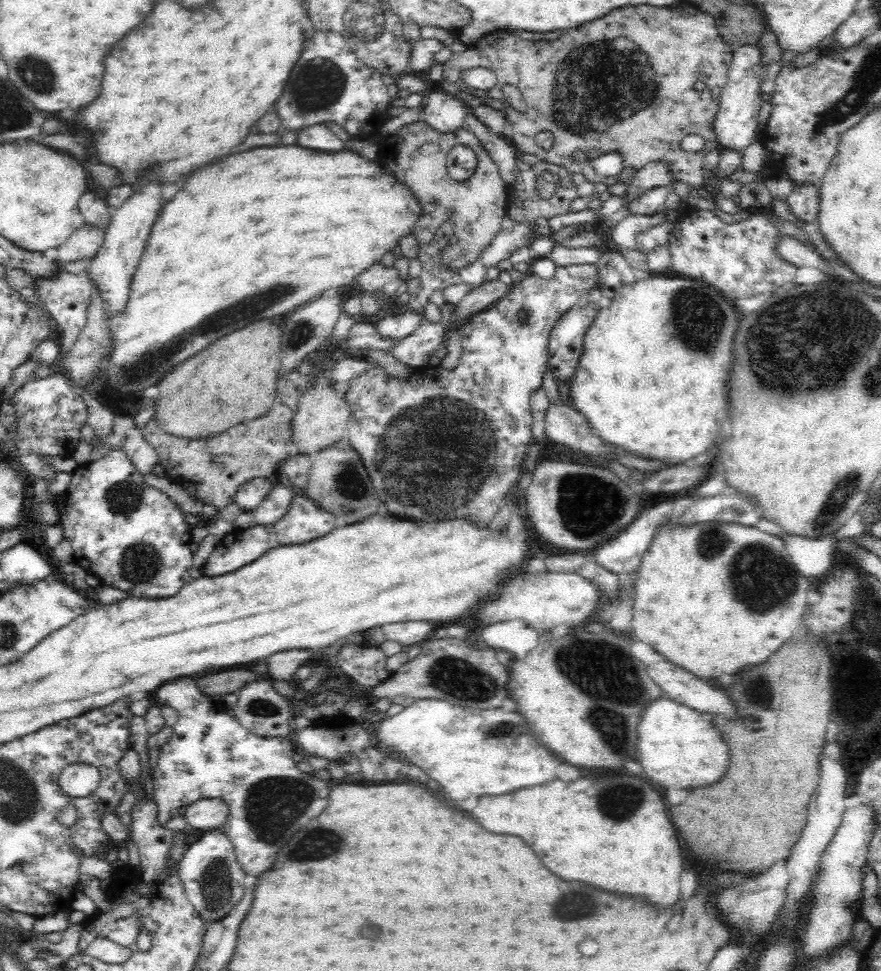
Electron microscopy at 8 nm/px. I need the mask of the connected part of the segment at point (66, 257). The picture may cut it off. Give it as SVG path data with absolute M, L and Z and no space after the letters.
M82 225L66 242L57 248L57 263L63 265L76 260L92 259L104 242L105 231L90 225Z

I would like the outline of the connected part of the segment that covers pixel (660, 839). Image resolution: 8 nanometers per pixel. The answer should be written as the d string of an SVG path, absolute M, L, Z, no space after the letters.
M598 772L598 784L596 784L596 778L580 778L568 786L564 786L562 780L550 781L548 784L544 783L536 785L530 788L523 788L518 792L512 792L512 794L501 794L500 796L484 796L480 798L478 806L474 808L474 818L476 822L480 822L482 826L486 826L488 832L494 832L494 834L512 834L512 836L520 836L522 840L526 840L526 844L530 848L534 848L534 852L538 854L538 858L542 860L542 864L552 872L556 874L558 878L564 878L568 882L586 882L586 884L592 884L596 888L602 888L602 890L608 890L608 892L620 892L620 894L630 894L630 896L640 896L644 898L646 902L650 902L652 906L656 908L668 908L672 904L676 904L678 896L680 896L680 874L685 870L686 866L683 864L684 858L682 857L682 848L680 847L680 838L677 834L677 830L669 817L669 811L666 811L666 800L664 792L655 787L648 779L640 780L640 778L634 778L633 774L629 773L616 773L602 776Z

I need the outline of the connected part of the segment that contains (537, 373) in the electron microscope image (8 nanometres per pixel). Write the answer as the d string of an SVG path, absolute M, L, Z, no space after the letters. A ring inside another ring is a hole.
M585 264L557 266L554 276L550 279L542 279L530 272L526 274L524 279L515 282L504 298L495 302L485 311L475 313L465 324L462 324L459 328L462 354L458 364L452 370L446 370L440 365L435 368L417 367L416 369L412 368L411 374L406 379L394 379L388 377L387 372L380 365L376 364L370 370L364 370L348 386L344 396L342 396L346 405L350 408L347 438L350 448L358 454L364 469L368 471L372 486L377 491L377 497L381 499L382 507L385 506L390 514L394 514L395 518L410 518L414 522L444 522L444 520L452 520L456 516L478 516L478 518L474 518L478 524L488 524L496 516L496 512L499 512L502 505L500 500L505 495L502 492L508 493L508 488L512 488L518 482L518 476L520 476L523 470L522 465L529 447L527 445L532 442L534 416L532 416L530 400L531 395L541 387L544 374L547 371L549 360L547 348L551 330L557 323L557 320L578 302L580 295L595 286L597 277L597 265ZM520 310L527 312L527 321L525 323L520 323L520 319L518 319L518 312Z

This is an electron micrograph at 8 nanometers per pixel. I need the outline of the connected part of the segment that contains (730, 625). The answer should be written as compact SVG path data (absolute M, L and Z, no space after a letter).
M696 524L691 527L680 525L664 525L654 535L653 541L642 557L639 568L636 572L635 596L632 608L632 619L630 622L629 636L636 636L638 640L649 644L658 654L672 664L678 664L684 670L696 674L698 678L730 678L736 672L741 672L742 668L750 668L752 664L762 664L768 662L777 650L786 643L795 643L803 636L802 616L806 608L806 595L812 584L812 580L798 573L798 568L794 566L792 557L788 554L785 541L776 535L766 534L754 526L744 526L740 524Z

